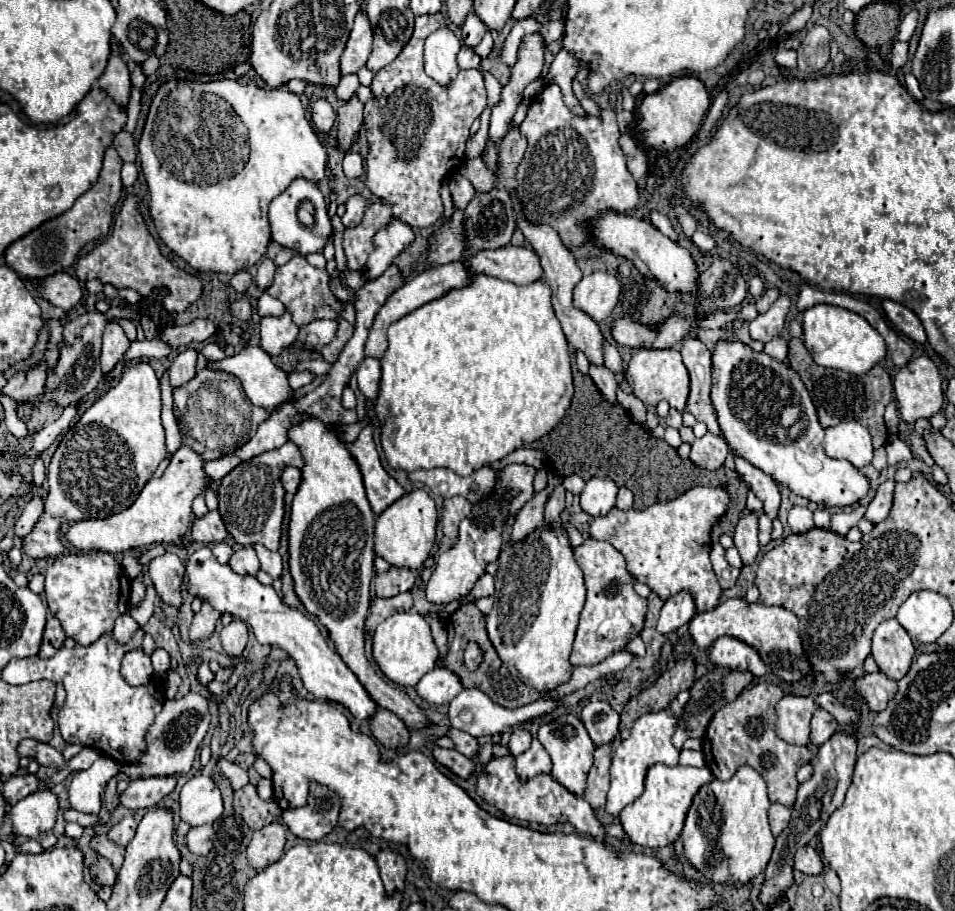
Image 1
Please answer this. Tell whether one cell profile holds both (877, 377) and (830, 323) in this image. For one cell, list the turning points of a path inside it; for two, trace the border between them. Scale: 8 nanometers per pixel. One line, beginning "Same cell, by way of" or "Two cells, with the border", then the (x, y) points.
Two cells, with the border (802, 338), (812, 359), (822, 367), (842, 370), (854, 375), (865, 375), (874, 365), (881, 363)

